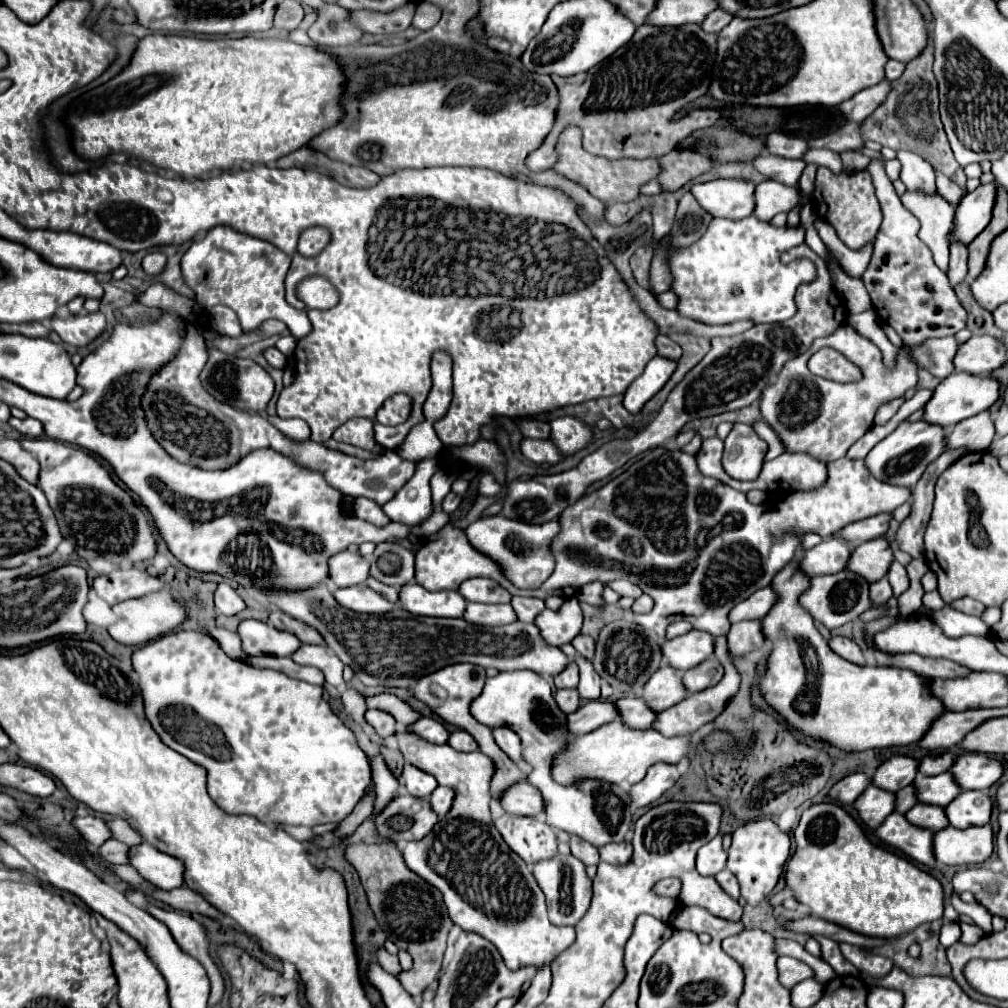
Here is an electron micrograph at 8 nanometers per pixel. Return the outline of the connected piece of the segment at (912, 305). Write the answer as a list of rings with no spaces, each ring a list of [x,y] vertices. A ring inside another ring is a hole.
[[[871,159],[867,171],[873,177],[875,193],[883,211],[883,223],[875,237],[875,251],[863,275],[863,283],[879,319],[891,325],[905,345],[919,345],[929,337],[955,335],[965,327],[967,315],[957,301],[955,291],[947,283],[947,275],[935,265],[929,247],[917,237],[919,221],[903,207],[885,173],[883,159]]]

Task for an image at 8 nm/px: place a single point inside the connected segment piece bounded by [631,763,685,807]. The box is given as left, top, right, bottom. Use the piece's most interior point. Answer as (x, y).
(662, 776)

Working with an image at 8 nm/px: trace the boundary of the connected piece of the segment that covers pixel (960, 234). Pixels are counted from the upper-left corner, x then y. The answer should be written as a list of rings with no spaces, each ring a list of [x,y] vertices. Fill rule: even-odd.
[[[995,183],[979,185],[973,193],[967,193],[955,209],[949,239],[953,243],[969,245],[987,227],[993,203],[995,203]]]

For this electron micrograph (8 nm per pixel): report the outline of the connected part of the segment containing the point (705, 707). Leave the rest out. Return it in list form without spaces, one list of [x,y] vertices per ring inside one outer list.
[[[726,636],[715,638],[714,654],[724,667],[725,675],[723,675],[723,679],[721,679],[717,685],[713,685],[713,687],[707,687],[707,689],[703,689],[703,691],[699,691],[699,693],[687,695],[683,701],[679,701],[677,705],[669,707],[667,711],[661,711],[661,713],[657,715],[657,719],[653,721],[653,725],[651,725],[655,731],[659,731],[659,733],[665,735],[665,737],[691,735],[693,731],[697,731],[697,729],[703,727],[705,723],[711,723],[711,721],[719,715],[719,711],[723,711],[723,705],[727,705],[727,699],[731,699],[731,695],[735,695],[735,689],[739,689],[739,675],[737,675],[737,671],[735,671],[735,667],[733,667],[735,657],[733,657],[729,651],[727,652]]]

